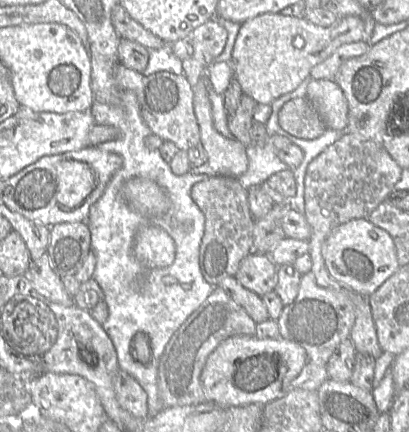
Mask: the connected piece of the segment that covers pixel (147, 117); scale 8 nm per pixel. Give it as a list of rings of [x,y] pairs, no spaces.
[[[118,62],[114,67],[114,81],[121,91],[132,91],[137,97],[140,114],[151,134],[175,144],[179,151],[188,151],[200,141],[200,129],[193,106],[192,88],[184,75],[159,71],[149,76],[136,72]]]

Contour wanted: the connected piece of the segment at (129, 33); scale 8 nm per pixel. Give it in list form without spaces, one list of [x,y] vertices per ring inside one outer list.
[[[120,3],[116,4],[112,10],[112,23],[121,38],[137,42],[148,49],[157,49],[166,44],[134,20]]]

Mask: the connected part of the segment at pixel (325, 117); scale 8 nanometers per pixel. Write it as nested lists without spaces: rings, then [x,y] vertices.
[[[311,79],[307,86],[306,97],[314,105],[328,129],[346,131],[348,104],[336,82]]]

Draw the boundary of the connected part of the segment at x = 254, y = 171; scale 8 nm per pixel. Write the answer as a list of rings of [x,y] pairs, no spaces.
[[[267,139],[263,145],[246,148],[248,168],[243,175],[237,178],[246,190],[257,188],[260,184],[267,182],[271,175],[289,168],[277,156],[278,150],[270,139]]]

